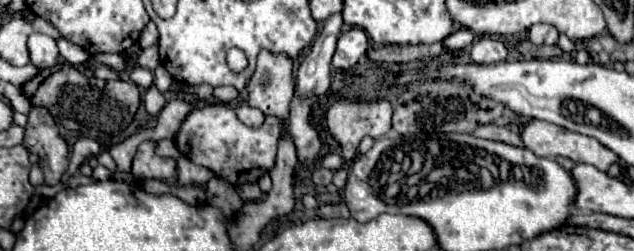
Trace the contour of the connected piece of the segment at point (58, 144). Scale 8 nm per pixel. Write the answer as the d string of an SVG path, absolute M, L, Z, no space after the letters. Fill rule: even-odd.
M30 108L24 146L38 154L44 170L44 184L58 184L68 168L68 146L58 132L58 124L48 108Z

